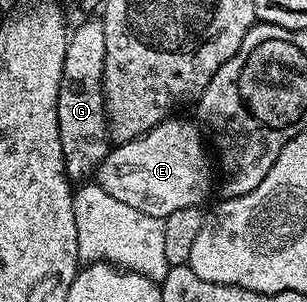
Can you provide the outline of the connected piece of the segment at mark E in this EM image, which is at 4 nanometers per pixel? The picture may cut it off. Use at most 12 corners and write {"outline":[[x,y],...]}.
{"outline":[[200,124],[112,146],[94,182],[161,220],[213,191]]}

